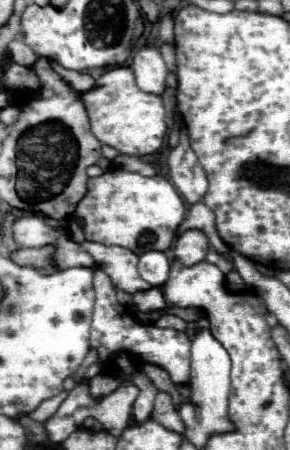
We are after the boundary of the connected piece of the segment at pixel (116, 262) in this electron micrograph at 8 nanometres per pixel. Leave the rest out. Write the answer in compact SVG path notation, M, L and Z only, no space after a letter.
M84 240L80 244L96 262L96 268L104 270L112 284L128 294L140 292L140 290L148 290L150 284L144 282L138 274L138 254L134 254L132 250L126 250L122 246L106 246L106 244L98 244L98 242L88 242Z

